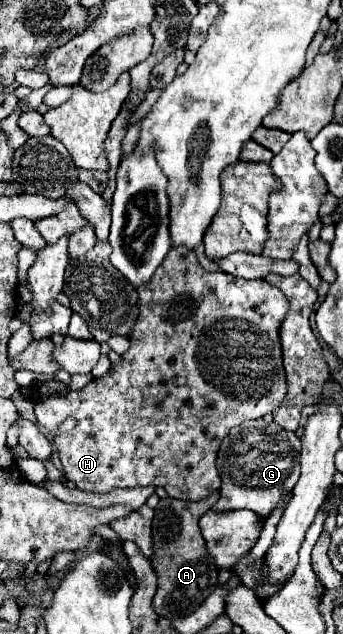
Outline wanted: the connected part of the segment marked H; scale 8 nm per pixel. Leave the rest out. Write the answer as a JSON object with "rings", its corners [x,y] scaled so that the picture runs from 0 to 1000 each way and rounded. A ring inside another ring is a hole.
{"rings":[[[516,388],[499,391],[469,420],[452,426],[440,442],[417,451],[405,451],[405,505],[394,517],[376,527],[382,549],[359,558],[359,571],[347,580],[324,580],[300,596],[271,596],[248,612],[236,615],[207,615],[190,625],[149,625],[102,637],[102,659],[108,669],[155,685],[160,703],[172,710],[178,729],[184,729],[184,744],[201,757],[224,763],[230,773],[242,776],[283,776],[283,779],[312,779],[329,770],[394,770],[394,767],[475,767],[499,785],[516,789],[592,789],[615,776],[638,773],[644,754],[627,735],[633,710],[644,694],[668,685],[668,678],[714,662],[743,662],[767,659],[773,653],[808,647],[831,625],[837,625],[837,599],[831,599],[831,584],[825,584],[825,562],[819,562],[819,536],[813,536],[813,517],[819,508],[843,489],[843,476],[831,464],[778,448],[773,442],[708,442],[656,429],[603,429],[586,423],[574,413],[574,404],[563,394],[545,388]],[[190,659],[219,659],[219,675],[201,681],[166,681],[172,672],[190,666]]]}

